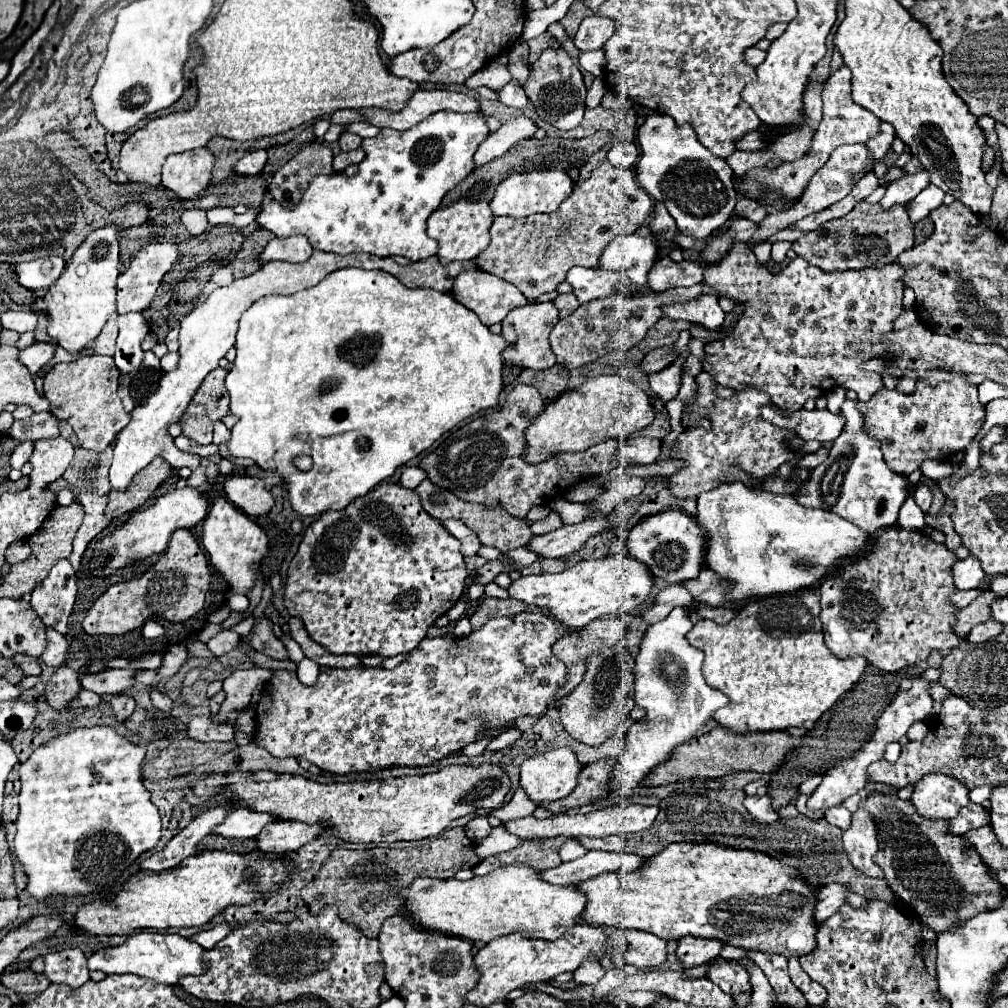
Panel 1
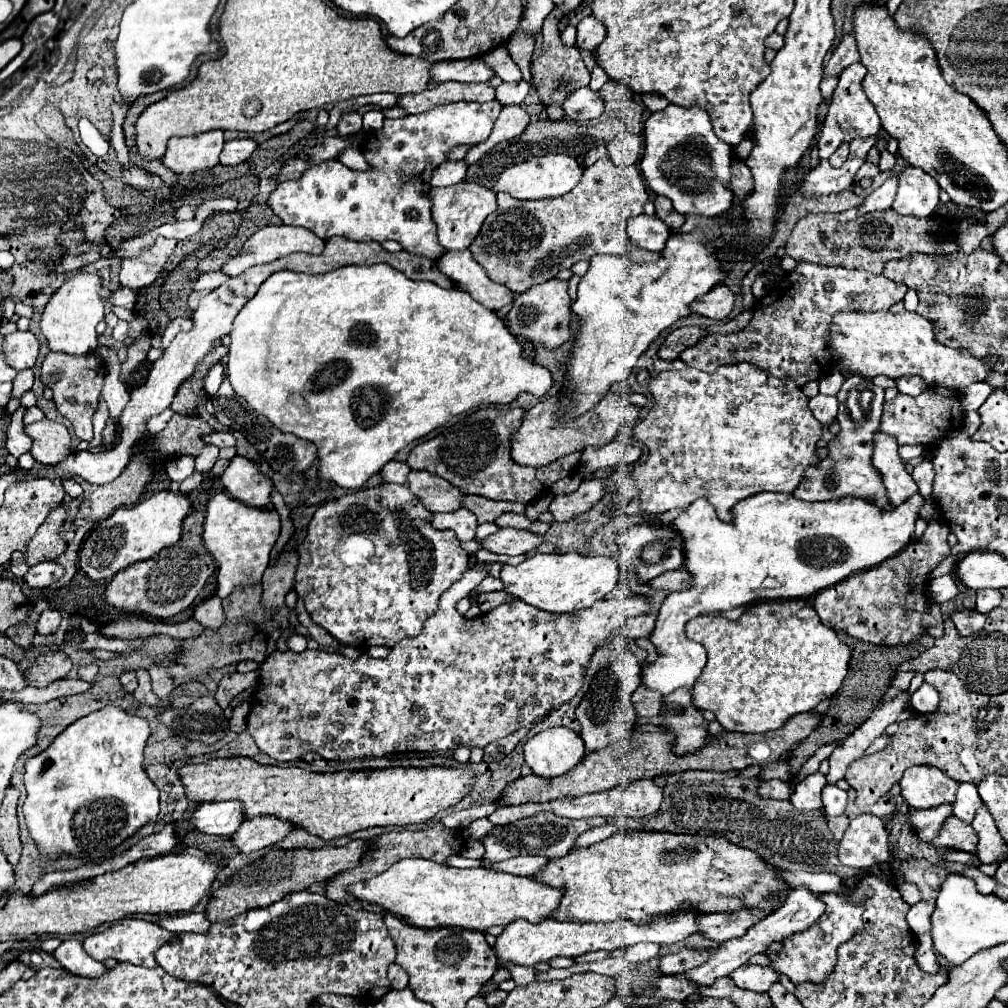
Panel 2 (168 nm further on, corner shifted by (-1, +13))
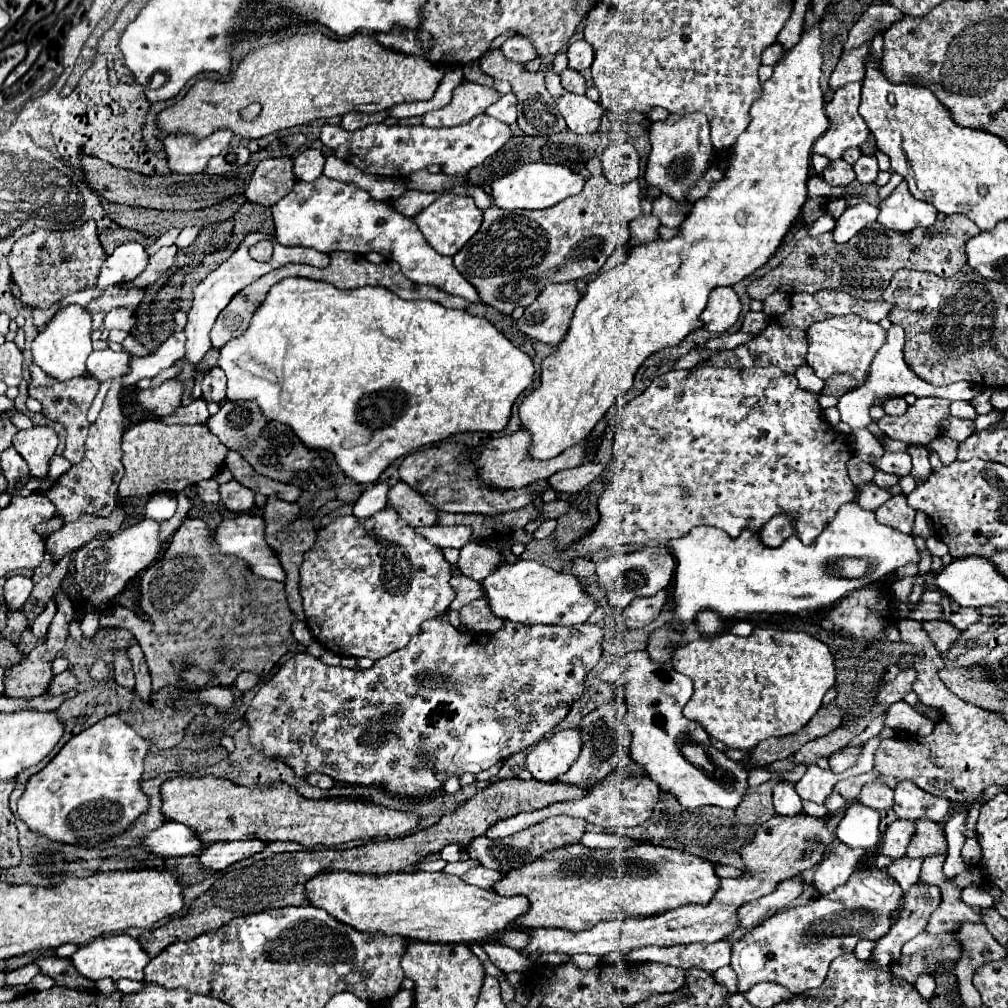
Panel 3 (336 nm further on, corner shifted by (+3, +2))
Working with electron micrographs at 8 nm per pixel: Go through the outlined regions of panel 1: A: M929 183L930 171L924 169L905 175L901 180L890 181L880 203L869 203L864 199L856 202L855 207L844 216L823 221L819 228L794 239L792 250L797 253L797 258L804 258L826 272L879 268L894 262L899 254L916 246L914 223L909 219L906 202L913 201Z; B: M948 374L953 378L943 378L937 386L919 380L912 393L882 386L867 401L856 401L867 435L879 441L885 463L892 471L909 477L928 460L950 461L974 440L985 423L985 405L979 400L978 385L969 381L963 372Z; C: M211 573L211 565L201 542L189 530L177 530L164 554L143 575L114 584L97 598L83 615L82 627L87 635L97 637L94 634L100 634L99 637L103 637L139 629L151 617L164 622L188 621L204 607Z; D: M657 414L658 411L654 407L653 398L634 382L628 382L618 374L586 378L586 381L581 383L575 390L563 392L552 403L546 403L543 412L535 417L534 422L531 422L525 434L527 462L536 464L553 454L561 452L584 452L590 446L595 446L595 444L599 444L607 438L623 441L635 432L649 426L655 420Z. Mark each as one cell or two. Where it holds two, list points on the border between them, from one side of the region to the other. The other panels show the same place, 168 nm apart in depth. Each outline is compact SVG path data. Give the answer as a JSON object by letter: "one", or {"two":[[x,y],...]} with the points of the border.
{"A":{"two":[[879,205],[885,209],[899,203],[905,205]]},"B":"one","C":"one","D":"one"}

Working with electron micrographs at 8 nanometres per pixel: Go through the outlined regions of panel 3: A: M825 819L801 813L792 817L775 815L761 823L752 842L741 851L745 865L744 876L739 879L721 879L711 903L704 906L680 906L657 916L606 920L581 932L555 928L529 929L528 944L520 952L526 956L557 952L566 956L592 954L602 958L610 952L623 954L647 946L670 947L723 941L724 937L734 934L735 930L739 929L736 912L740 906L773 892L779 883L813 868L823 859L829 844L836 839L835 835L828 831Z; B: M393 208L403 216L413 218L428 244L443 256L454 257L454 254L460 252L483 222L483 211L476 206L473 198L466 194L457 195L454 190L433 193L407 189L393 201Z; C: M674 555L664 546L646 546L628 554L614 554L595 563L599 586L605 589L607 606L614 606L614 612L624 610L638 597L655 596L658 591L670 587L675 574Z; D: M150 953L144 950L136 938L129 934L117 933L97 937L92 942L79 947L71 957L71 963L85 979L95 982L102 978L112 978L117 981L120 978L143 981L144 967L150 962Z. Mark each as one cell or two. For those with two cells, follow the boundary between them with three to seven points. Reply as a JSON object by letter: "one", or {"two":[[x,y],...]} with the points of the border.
{"A":"one","B":{"two":[[439,193],[426,207],[412,217]]},"C":"one","D":"one"}

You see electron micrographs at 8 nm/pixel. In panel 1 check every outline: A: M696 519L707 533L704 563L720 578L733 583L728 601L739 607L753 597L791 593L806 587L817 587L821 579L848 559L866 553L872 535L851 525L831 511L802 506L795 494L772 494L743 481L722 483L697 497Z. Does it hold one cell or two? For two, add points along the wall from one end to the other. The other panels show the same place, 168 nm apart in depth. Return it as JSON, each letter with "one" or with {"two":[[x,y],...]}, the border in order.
{"A":"one"}

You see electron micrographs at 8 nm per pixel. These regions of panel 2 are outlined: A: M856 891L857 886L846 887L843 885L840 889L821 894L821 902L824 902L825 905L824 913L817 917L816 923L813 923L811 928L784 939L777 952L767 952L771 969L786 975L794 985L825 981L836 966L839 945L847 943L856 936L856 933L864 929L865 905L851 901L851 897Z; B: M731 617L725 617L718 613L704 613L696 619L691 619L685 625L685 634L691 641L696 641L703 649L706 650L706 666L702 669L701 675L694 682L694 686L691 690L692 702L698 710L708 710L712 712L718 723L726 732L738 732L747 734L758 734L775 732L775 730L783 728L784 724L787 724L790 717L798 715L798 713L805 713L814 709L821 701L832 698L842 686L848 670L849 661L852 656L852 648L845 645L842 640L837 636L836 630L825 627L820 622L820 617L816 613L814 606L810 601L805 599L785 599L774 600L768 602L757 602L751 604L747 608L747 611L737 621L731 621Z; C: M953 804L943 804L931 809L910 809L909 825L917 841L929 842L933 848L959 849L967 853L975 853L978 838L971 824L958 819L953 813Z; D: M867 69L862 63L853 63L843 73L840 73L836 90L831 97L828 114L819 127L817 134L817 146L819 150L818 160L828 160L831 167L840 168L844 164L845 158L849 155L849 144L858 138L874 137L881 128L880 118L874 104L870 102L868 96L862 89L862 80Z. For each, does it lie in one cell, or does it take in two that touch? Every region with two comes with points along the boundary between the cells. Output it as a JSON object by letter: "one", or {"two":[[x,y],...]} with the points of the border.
{"A":"one","B":"one","C":{"two":[[953,814],[941,823],[936,834],[929,842]]},"D":{"two":[[848,144],[843,143],[826,159]]}}

